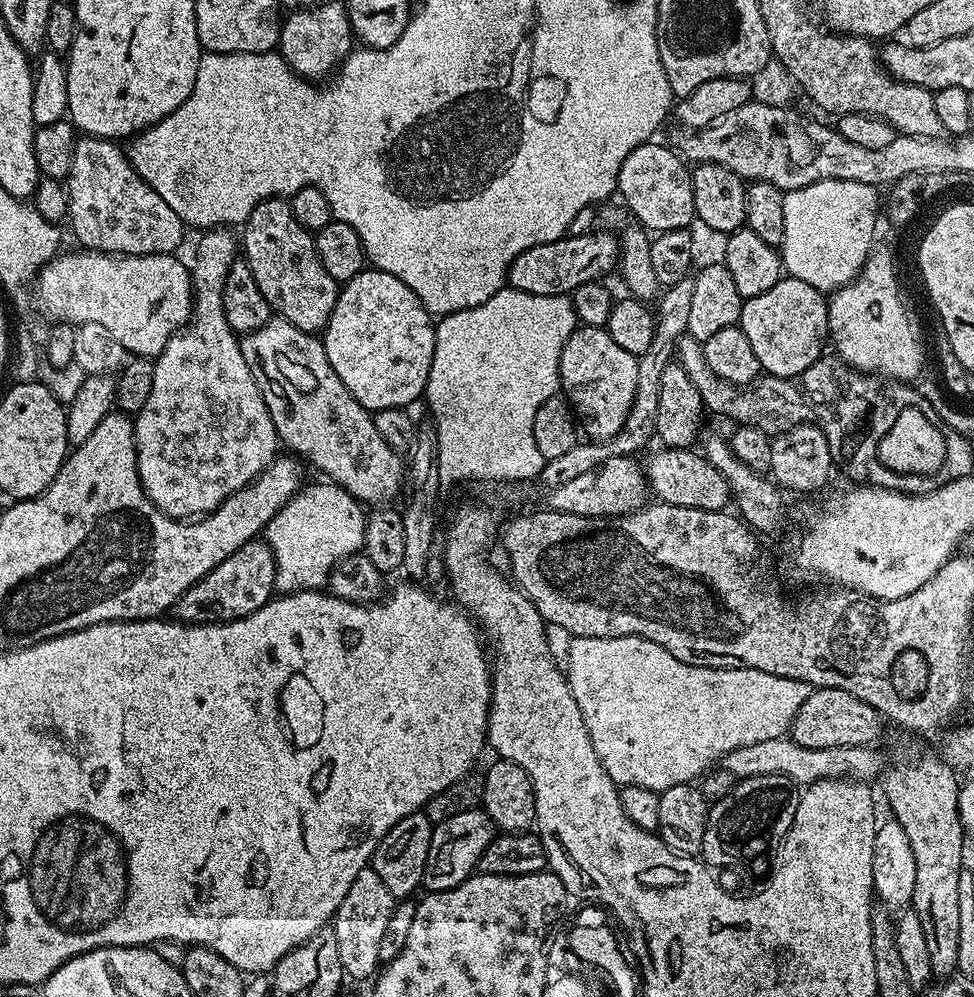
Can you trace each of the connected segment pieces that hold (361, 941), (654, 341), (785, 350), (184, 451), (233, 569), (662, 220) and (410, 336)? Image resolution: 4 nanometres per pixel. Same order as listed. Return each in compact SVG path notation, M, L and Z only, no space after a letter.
M371 866L362 869L358 878L346 890L346 898L342 898L342 906L338 906L330 927L338 942L338 958L342 958L345 977L356 980L371 981L377 975L382 962L378 958L378 945L382 943L382 933L390 923L390 914L398 903L397 897L386 890L382 878Z
M685 278L667 285L659 293L660 305L655 305L654 315L656 318L656 333L650 338L650 346L638 357L638 390L634 402L630 406L630 414L618 430L608 440L599 442L577 442L573 448L566 450L559 458L547 461L540 471L539 479L548 483L549 489L556 488L562 482L570 482L570 478L578 478L578 474L586 474L586 470L594 470L602 462L609 458L619 456L635 457L656 436L656 423L658 422L658 393L660 391L660 379L662 370L666 370L668 364L673 363L676 346L681 337L688 330L688 319L690 318L690 302L694 295L694 279Z
M782 278L770 290L747 297L740 305L739 325L754 350L761 369L769 376L800 376L806 366L819 360L829 339L828 300L801 280Z
M208 230L196 248L196 261L191 261L192 318L166 342L154 360L154 386L146 406L135 413L134 439L136 466L144 493L159 512L175 520L186 520L207 514L222 506L230 494L242 490L258 479L277 459L276 423L270 418L266 402L242 358L240 340L233 332L222 306L222 286L230 266L238 259L238 240L228 230Z
M257 538L234 550L230 558L218 562L210 574L183 592L174 605L174 616L181 624L225 624L241 620L273 599L275 585L276 559L267 542Z
M656 143L640 144L630 150L616 179L618 196L624 199L623 207L631 213L637 224L643 224L652 234L688 228L696 220L694 186L689 165L673 149L672 153L670 149Z
M368 266L364 271L360 272L354 278L350 278L347 284L340 288L338 298L334 302L334 310L330 314L328 324L324 327L322 333L322 343L326 350L326 358L330 362L330 366L334 366L334 374L338 374L338 378L342 378L342 386L346 386L346 390L350 390L350 394L354 394L354 398L363 406L367 412L375 413L378 410L386 410L387 408L407 409L408 404L412 404L416 399L424 396L424 388L428 385L430 378L430 366L434 362L434 342L436 341L436 324L431 312L425 310L420 299L414 294L414 290L410 290L410 286L406 286L406 282L402 282L398 278L394 278L394 274L386 274L382 270Z

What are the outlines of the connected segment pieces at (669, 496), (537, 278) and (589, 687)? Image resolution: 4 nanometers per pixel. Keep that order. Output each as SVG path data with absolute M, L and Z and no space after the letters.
M667 446L659 449L646 460L646 475L651 495L659 503L686 506L698 510L725 511L730 504L730 489L726 478L710 466L710 462L699 451L692 448L670 448Z
M593 230L574 237L565 234L561 240L530 246L508 266L507 283L526 294L568 296L578 286L591 280L603 281L608 271L617 267L620 258L619 239L611 231Z
M573 636L567 642L569 643L568 664L566 663L568 685L574 694L574 702L578 702L578 710L582 710L582 722L586 722L586 730L590 734L594 754L598 754L606 774L610 774L610 778L617 786L642 786L651 792L662 793L670 786L699 781L700 777L713 767L714 762L727 756L730 750L738 750L742 746L754 746L756 742L766 742L770 738L784 736L791 729L793 722L796 721L798 710L802 710L802 704L806 702L806 698L810 698L810 694L814 691L812 685L806 682L766 674L762 670L754 670L753 668L699 668L698 666L690 666L686 662L678 662L678 658L674 658L674 654L670 654L662 646L658 646L641 636L619 636L618 638Z

